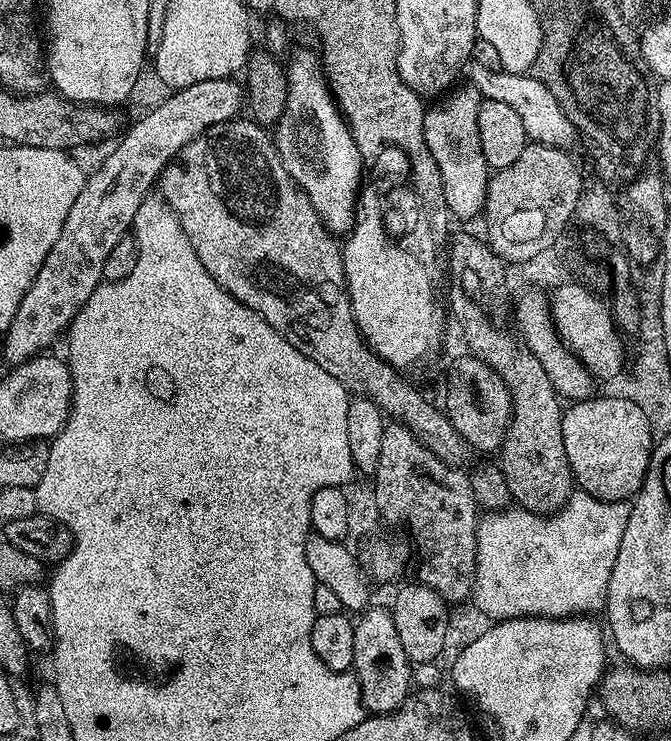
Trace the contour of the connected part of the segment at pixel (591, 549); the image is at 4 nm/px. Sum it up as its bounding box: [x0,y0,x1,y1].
[471,490,632,622]

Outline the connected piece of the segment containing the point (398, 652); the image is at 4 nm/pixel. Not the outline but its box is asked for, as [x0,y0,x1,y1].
[351,606,413,716]

